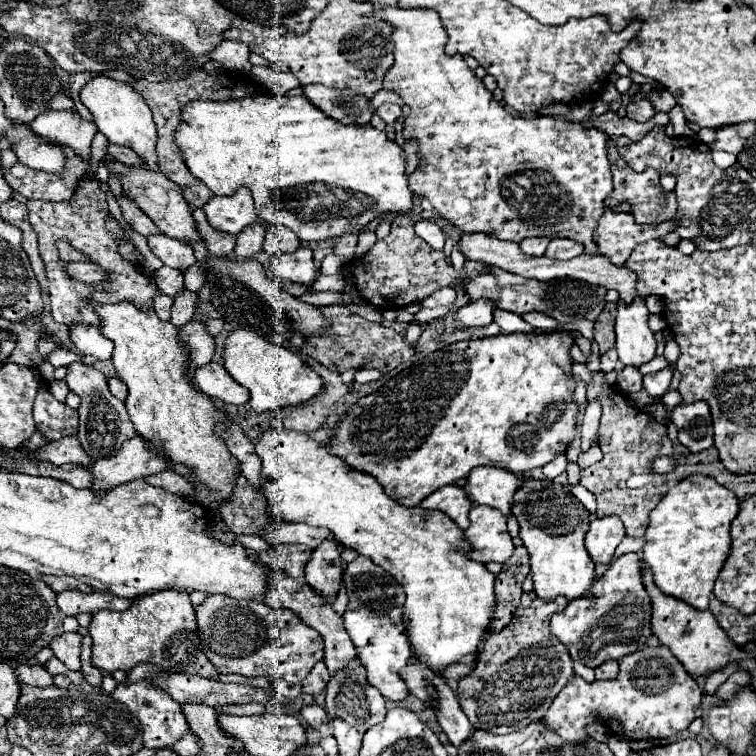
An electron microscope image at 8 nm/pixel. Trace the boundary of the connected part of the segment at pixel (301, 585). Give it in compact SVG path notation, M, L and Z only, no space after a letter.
M269 571L269 595L265 599L265 603L269 603L273 609L291 609L293 613L297 613L305 623L309 623L309 627L315 627L323 639L325 639L325 665L329 667L329 671L339 671L345 669L347 663L351 659L355 659L355 647L353 641L349 639L345 627L343 627L343 617L339 617L329 603L323 603L319 599L319 595L305 583L305 579L291 579L285 573L279 571Z

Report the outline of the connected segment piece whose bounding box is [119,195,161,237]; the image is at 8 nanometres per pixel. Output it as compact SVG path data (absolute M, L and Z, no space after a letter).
M125 195L119 197L119 205L121 205L121 209L123 209L125 221L127 221L139 235L149 237L149 235L161 233L161 231L155 227L155 223L153 223L145 213L141 213L139 207L137 207L133 201L129 201Z

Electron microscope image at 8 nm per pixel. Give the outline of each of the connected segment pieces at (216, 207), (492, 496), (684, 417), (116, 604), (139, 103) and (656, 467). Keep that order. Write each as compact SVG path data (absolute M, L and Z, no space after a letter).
M239 187L237 193L233 193L231 197L211 197L203 205L203 211L213 229L233 235L259 221L251 191L245 187Z
M477 467L469 473L463 489L475 505L487 505L511 515L511 499L523 477L499 467Z
M705 401L681 403L671 411L671 421L679 427L681 445L691 453L699 453L713 445L713 425L709 405Z
M63 591L57 593L57 605L65 615L79 615L79 613L97 613L101 609L111 611L125 611L133 601L131 599L117 599L117 595L109 595L109 591Z
M95 75L83 85L81 103L89 109L89 113L93 115L93 123L111 143L131 147L145 161L147 169L157 171L157 155L155 155L157 127L149 105L145 103L145 99L141 99L141 95L137 95L137 91L133 91L129 83L115 81L107 75Z
M657 457L655 461L653 461L653 471L655 473L659 473L659 475L665 475L665 473L669 473L669 471L673 471L675 469L675 459L673 457Z

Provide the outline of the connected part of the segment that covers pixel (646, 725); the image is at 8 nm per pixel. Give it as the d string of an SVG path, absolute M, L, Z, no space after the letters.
M647 645L619 661L619 677L613 681L587 683L581 677L573 677L555 697L541 723L571 743L577 743L587 735L585 725L593 719L619 721L619 735L631 741L645 737L673 737L691 725L695 709L701 705L701 697L703 691L697 681L665 645Z

